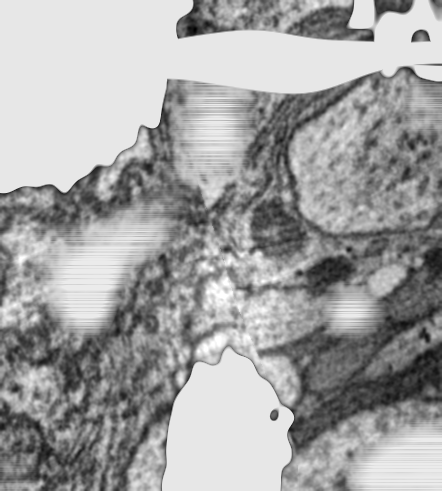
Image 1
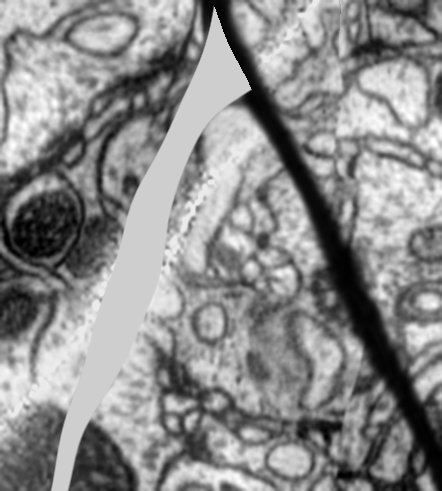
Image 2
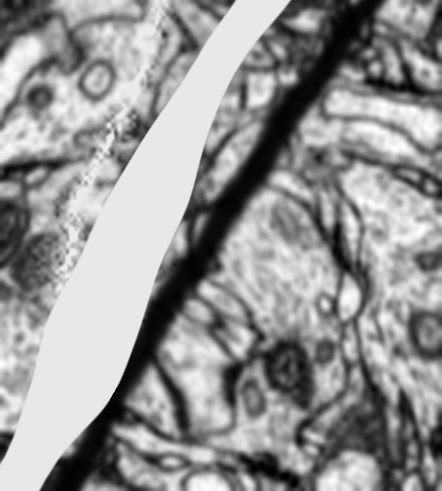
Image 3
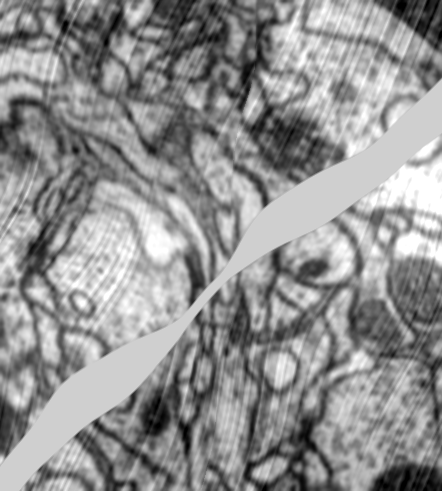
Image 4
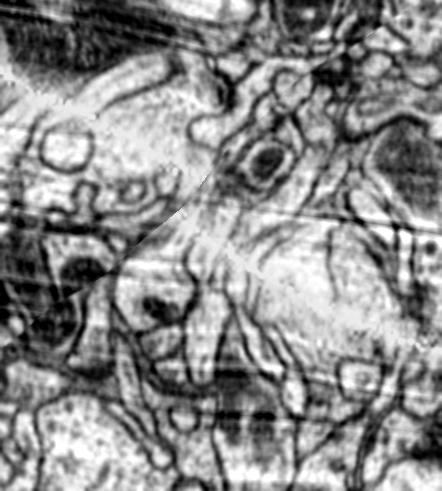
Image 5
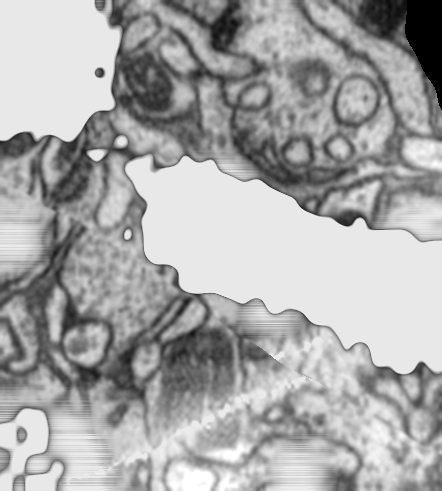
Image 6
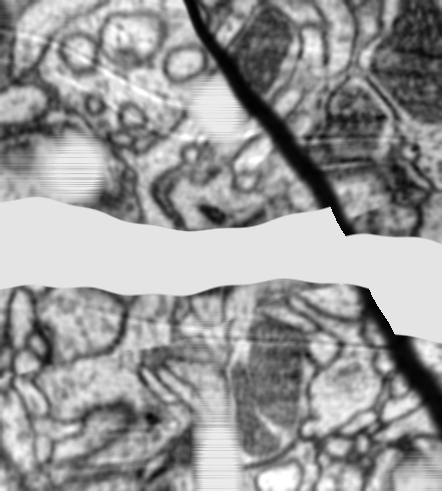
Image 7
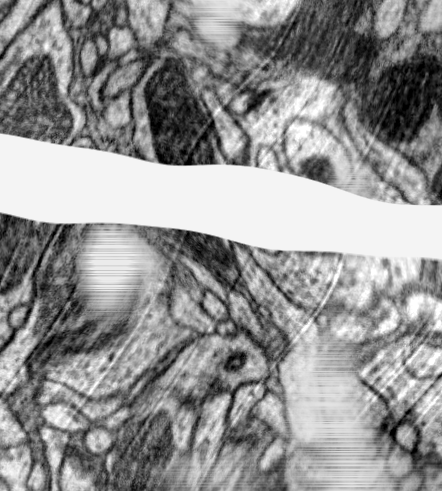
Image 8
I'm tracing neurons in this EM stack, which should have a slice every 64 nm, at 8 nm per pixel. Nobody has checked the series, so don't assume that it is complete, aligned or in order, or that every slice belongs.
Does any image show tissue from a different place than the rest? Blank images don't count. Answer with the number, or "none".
1

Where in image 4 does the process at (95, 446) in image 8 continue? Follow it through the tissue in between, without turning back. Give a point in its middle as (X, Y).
(187, 400)

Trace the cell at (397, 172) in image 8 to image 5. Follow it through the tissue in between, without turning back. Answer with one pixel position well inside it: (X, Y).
(5, 141)

